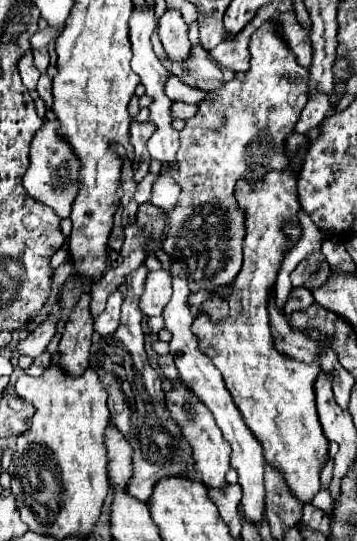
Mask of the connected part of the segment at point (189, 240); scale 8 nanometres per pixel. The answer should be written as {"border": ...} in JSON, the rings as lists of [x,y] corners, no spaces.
{"border":[[[263,26],[257,34],[251,36],[249,52],[251,68],[247,72],[239,72],[221,90],[209,92],[207,98],[199,104],[199,112],[189,118],[185,128],[179,132],[181,148],[177,152],[179,170],[175,172],[175,178],[181,186],[181,194],[177,206],[173,208],[173,222],[169,222],[169,238],[165,240],[165,250],[173,254],[171,274],[187,278],[191,292],[207,290],[215,294],[227,294],[227,288],[233,284],[243,262],[241,244],[245,216],[241,214],[235,200],[235,184],[239,178],[255,182],[271,170],[281,172],[289,166],[285,140],[293,132],[299,114],[307,104],[309,70],[295,62],[285,42],[281,42],[281,38],[277,38],[269,26]]]}

